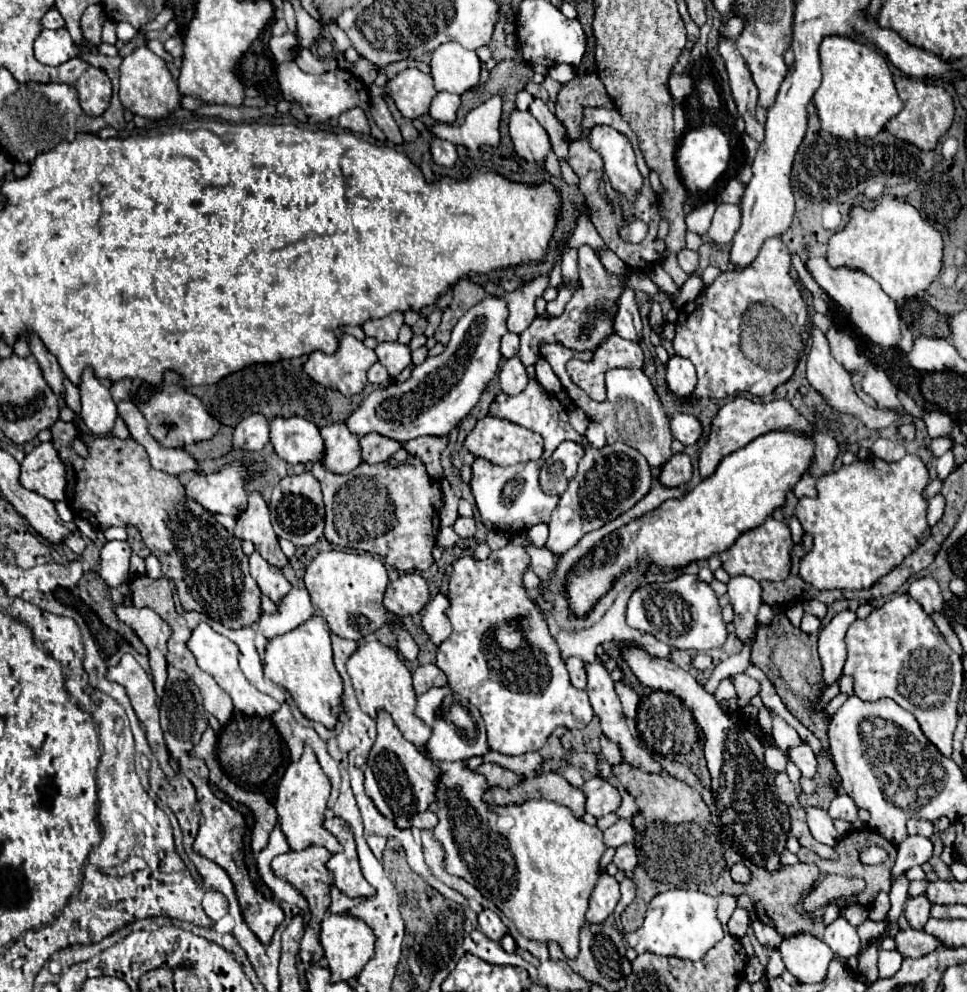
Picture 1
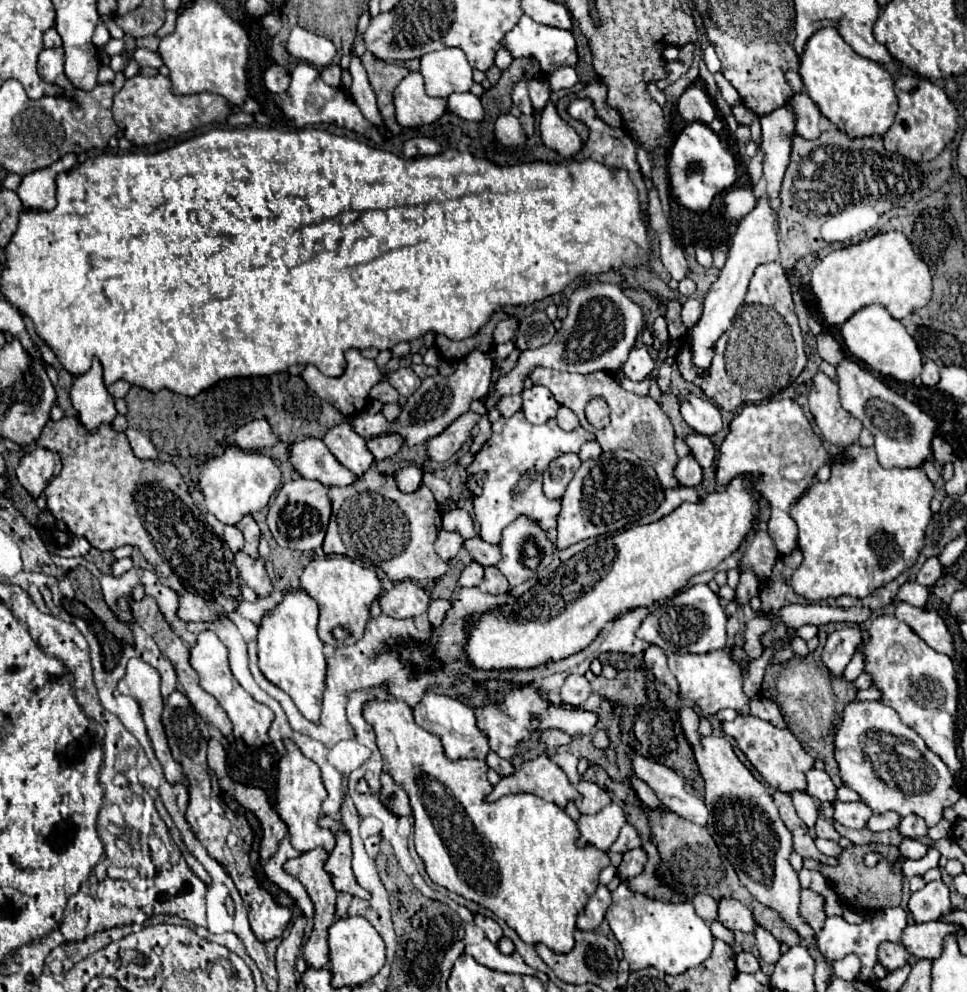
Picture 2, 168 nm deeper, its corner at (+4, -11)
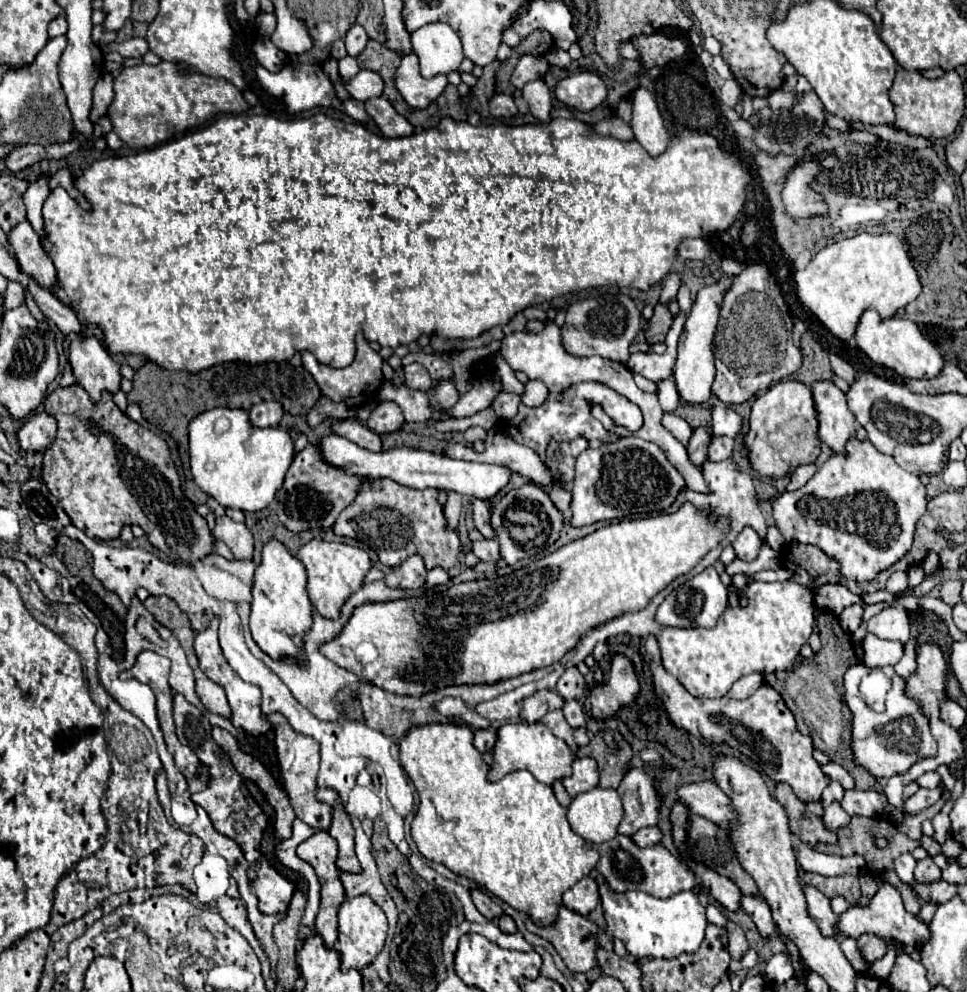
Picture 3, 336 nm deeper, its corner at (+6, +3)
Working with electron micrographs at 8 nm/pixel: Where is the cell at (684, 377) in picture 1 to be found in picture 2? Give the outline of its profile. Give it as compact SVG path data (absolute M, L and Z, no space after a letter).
M687 394L687 396L679 398L679 404L681 404L683 420L695 432L705 434L705 436L713 436L715 432L719 432L723 428L721 414L709 400L703 400L703 398L697 398L693 394Z

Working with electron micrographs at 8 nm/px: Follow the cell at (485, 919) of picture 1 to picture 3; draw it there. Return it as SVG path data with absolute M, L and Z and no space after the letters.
M471 890L471 898L473 898L473 904L477 906L477 910L487 918L487 920L493 920L493 918L499 918L503 914L501 906L495 904L487 894L483 894L481 890Z

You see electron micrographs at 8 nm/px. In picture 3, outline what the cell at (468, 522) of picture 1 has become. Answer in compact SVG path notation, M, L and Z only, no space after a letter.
M481 538L481 540L475 540L473 542L473 554L483 560L483 562L497 562L501 556L499 556L499 544L495 538L487 540L487 538Z

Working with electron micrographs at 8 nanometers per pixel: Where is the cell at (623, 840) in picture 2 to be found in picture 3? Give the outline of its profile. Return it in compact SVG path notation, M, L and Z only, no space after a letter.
M633 768L621 780L617 792L623 800L625 814L619 824L619 834L633 836L637 830L657 824L659 798L653 782L657 774L657 768Z

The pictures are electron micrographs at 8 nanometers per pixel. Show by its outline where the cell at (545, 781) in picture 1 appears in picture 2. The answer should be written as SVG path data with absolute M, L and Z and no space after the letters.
M547 754L523 762L511 776L503 776L487 800L495 802L501 796L519 792L531 792L547 802L555 802L559 808L565 808L569 800L577 798L577 790L567 774Z

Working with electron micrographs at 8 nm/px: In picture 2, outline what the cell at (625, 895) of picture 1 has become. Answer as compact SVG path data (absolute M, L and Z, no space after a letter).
M619 884L611 896L613 902L605 912L605 918L613 936L621 944L623 958L629 962L631 970L653 966L665 974L683 974L685 970L699 966L709 958L715 938L707 922L701 920L697 912L693 912L691 904L653 900L631 892L625 884Z

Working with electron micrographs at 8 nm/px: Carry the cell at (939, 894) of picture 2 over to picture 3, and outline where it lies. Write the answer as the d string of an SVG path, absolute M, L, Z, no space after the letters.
M931 858L919 860L915 868L915 882L939 882L941 880L941 870L935 866Z

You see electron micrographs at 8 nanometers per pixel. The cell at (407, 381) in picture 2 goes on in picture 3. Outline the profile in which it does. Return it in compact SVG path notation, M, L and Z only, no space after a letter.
M409 364L409 366L403 368L403 372L405 372L405 384L413 390L427 392L433 386L429 372L421 364Z

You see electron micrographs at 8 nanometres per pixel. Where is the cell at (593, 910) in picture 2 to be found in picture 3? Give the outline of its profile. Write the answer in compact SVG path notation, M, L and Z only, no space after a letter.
M591 876L581 878L573 888L569 888L563 894L563 906L581 916L587 916L597 904L599 904L597 882Z

